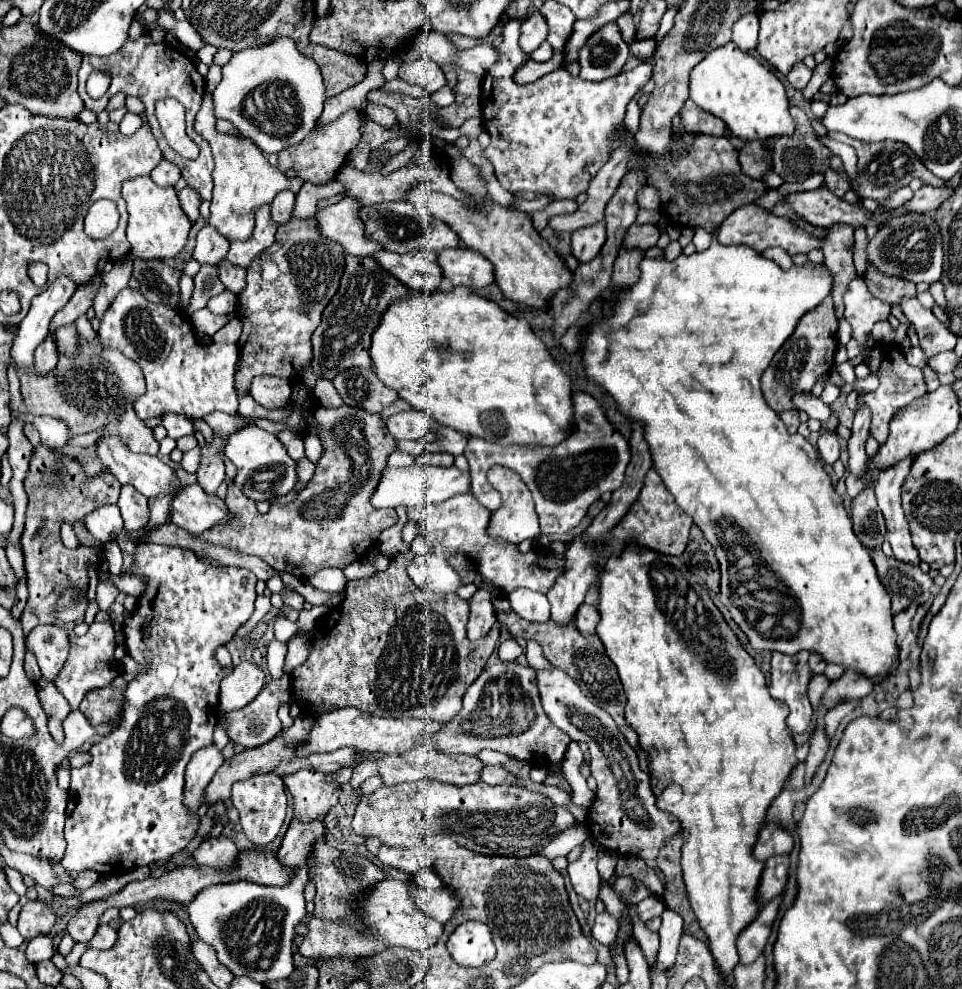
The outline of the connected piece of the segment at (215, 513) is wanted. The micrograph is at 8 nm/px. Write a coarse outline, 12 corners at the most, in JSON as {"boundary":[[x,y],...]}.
{"boundary":[[181,487],[171,523],[201,535],[229,519],[225,501]]}

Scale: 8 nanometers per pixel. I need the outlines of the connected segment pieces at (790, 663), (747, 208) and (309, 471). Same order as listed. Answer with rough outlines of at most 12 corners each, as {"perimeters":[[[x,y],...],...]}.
{"perimeters":[[[773,653],[771,697],[789,707],[787,727],[811,725],[807,655]],[[755,205],[735,209],[719,227],[721,245],[791,257],[823,249],[787,217]],[[303,457],[297,461],[297,481],[307,483],[315,465]]]}

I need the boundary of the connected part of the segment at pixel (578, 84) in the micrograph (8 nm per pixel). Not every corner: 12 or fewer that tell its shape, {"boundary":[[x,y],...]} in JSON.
{"boundary":[[521,21],[481,83],[503,189],[573,201],[651,65],[519,85]]}

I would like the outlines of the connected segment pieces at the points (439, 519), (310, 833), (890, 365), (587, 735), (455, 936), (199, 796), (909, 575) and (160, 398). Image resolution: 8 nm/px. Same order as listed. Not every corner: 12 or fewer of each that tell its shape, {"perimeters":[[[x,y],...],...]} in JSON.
{"perimeters":[[[455,495],[415,511],[435,555],[463,553],[505,593],[547,593],[565,559],[487,535],[491,511]],[[293,817],[279,861],[301,869],[313,841],[325,833],[323,817]],[[875,343],[865,359],[879,389],[865,395],[871,435],[889,433],[897,409],[927,393],[923,373],[897,345]],[[557,667],[539,669],[547,717],[589,745],[587,823],[619,855],[655,859],[681,827],[657,807],[607,711]],[[465,921],[449,937],[455,963],[480,967],[495,957],[485,923]],[[215,745],[193,755],[185,771],[183,805],[197,813],[203,791],[223,765]],[[871,551],[893,613],[929,599],[933,579],[919,565],[895,565]],[[127,287],[103,347],[143,371],[139,419],[237,415],[237,345]]]}

